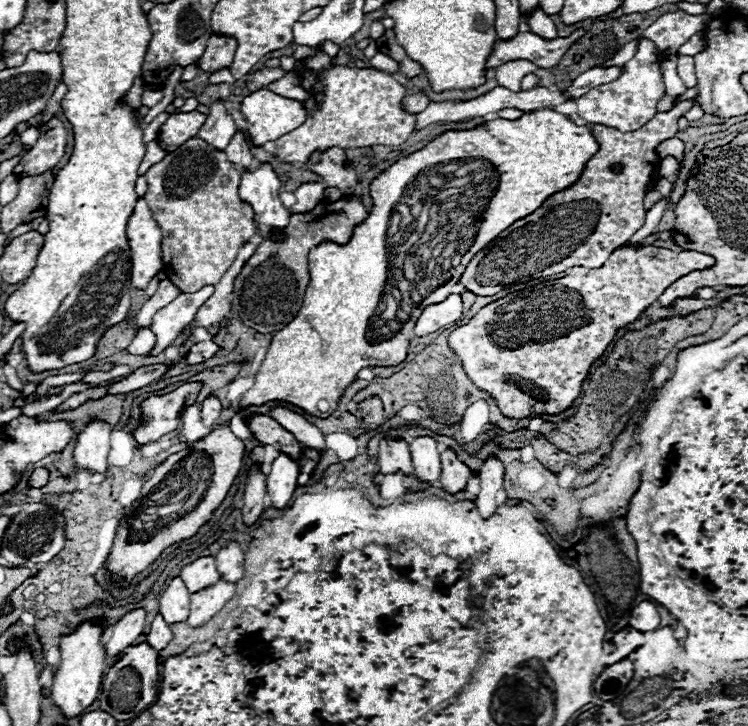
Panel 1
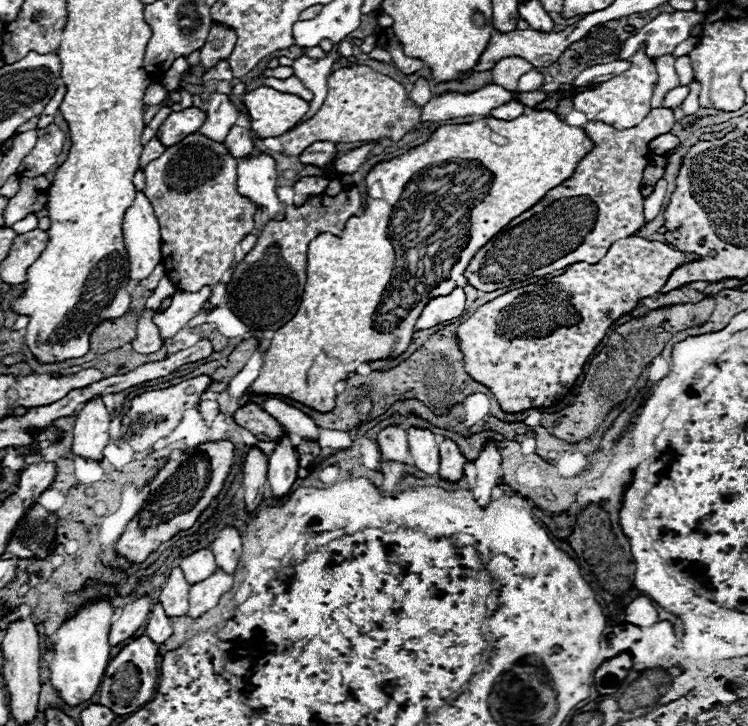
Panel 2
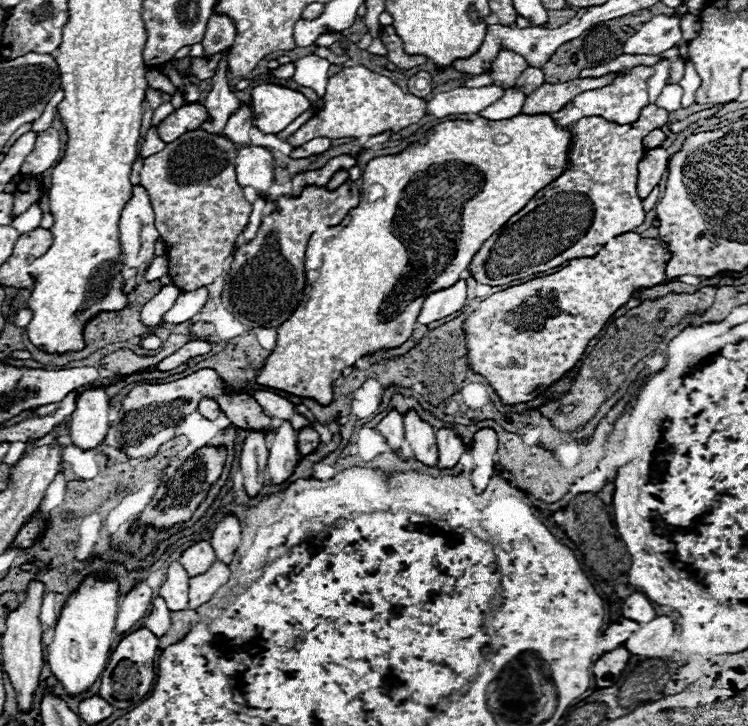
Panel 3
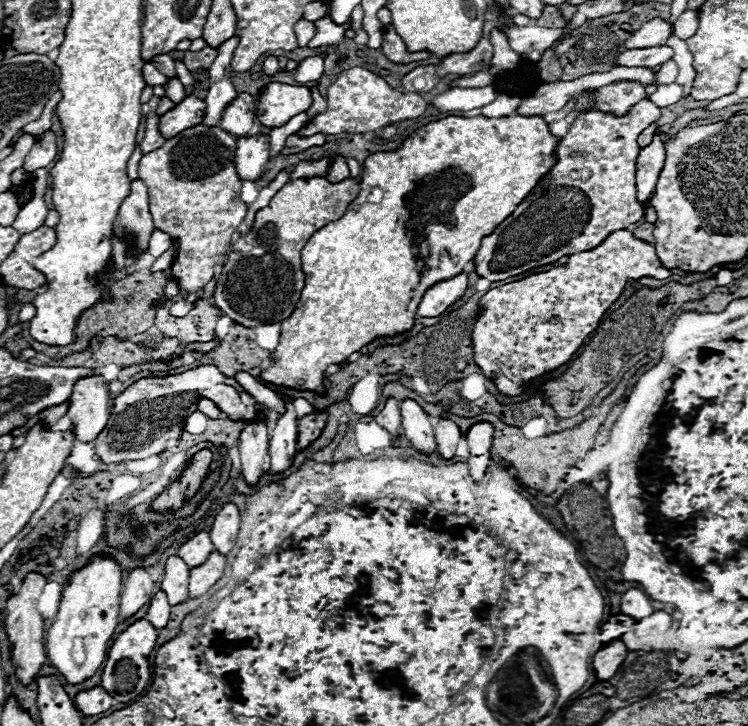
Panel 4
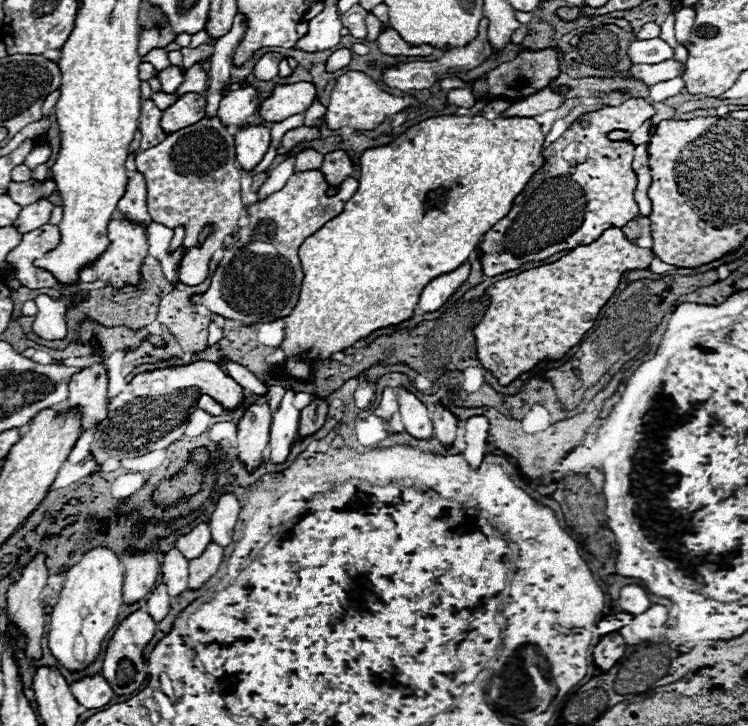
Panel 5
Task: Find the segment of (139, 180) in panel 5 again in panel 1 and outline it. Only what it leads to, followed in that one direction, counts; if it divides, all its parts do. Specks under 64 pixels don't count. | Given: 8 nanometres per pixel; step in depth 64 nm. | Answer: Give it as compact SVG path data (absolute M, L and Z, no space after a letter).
M138 198L134 212L128 218L126 236L132 252L130 280L136 288L146 288L150 278L162 270L162 232L144 198Z

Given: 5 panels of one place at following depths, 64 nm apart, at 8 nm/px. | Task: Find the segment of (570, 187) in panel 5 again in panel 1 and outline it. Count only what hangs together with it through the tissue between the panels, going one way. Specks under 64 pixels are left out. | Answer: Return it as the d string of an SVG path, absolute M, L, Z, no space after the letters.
M692 100L678 102L672 110L658 112L644 128L634 132L618 132L602 124L590 126L600 148L596 156L588 160L580 180L576 180L572 188L556 192L556 196L544 200L536 212L500 232L492 244L472 258L460 282L476 296L492 296L510 284L552 276L572 266L600 268L616 246L628 242L644 225L644 196L652 172L658 170L656 146L678 132L678 118L690 110L690 106Z

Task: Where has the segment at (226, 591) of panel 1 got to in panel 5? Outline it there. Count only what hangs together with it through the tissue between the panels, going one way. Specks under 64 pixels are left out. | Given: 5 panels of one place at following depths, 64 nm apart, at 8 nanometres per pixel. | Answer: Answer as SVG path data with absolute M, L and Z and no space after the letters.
M210 542L208 548L196 560L190 560L188 586L190 588L200 588L210 576L214 576L220 562L222 562L222 556L224 556L222 548L216 542Z

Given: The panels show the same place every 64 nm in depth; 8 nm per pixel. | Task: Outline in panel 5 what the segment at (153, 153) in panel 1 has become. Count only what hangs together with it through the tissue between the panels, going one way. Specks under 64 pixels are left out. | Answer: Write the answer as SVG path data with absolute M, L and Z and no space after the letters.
M142 100L142 112L140 112L140 124L138 124L142 132L140 150L152 148L166 138L166 132L160 128L160 118L162 118L162 110L152 100Z

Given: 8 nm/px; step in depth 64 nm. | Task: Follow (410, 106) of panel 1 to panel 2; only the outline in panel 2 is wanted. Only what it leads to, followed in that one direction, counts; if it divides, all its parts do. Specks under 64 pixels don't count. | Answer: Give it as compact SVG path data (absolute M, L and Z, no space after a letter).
M418 78L416 82L414 82L414 86L412 86L412 92L410 92L410 98L414 100L414 102L418 102L420 106L424 106L428 100L430 100L430 86L428 86L428 80L426 78Z

